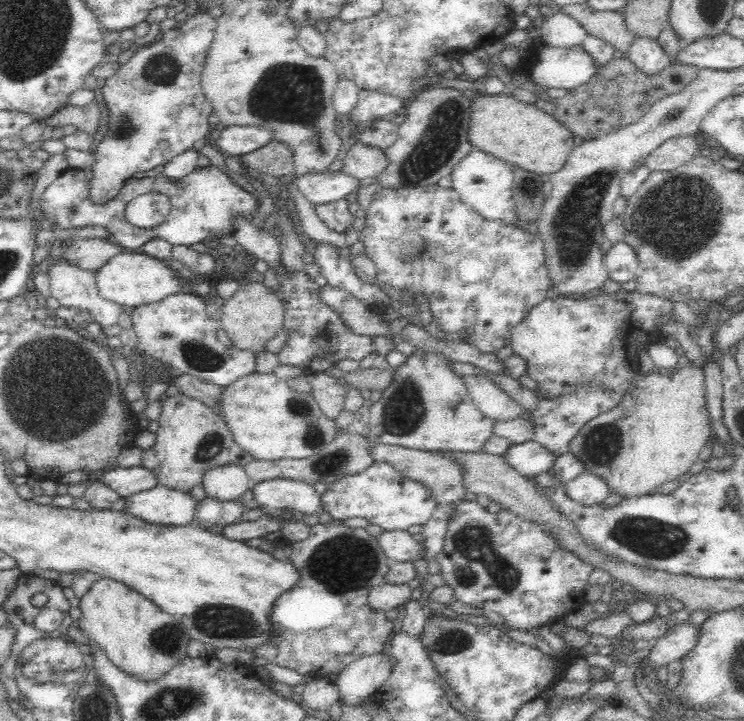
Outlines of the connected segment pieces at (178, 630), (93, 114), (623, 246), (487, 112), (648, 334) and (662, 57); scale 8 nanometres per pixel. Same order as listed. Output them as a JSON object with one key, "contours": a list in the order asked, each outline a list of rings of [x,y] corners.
{"contours":[[[[97,575],[79,599],[81,619],[78,627],[122,669],[151,679],[186,655],[191,638],[182,621],[164,612],[140,591],[132,589],[120,579]]],[[[95,100],[88,102],[85,106],[73,106],[66,102],[64,106],[58,107],[54,112],[45,116],[47,125],[62,127],[65,124],[73,124],[75,128],[88,131],[91,135],[98,128],[100,112]]],[[[622,239],[606,248],[604,264],[608,267],[610,278],[623,283],[635,278],[639,260],[634,247]]],[[[508,93],[487,95],[475,100],[474,110],[472,110],[472,122],[470,122],[468,132],[475,147],[496,155],[497,158],[504,160],[508,164],[514,163],[516,168],[520,167],[541,175],[551,175],[562,170],[576,146],[574,144],[574,133],[563,122],[554,118],[544,108],[539,108],[534,103],[528,104],[517,101]]],[[[621,288],[612,294],[603,293],[599,297],[564,298],[546,297],[542,302],[535,304],[511,328],[511,345],[513,353],[526,358],[528,362],[527,373],[534,378],[541,387],[541,394],[562,394],[568,392],[572,384],[578,380],[595,380],[603,382],[613,388],[618,388],[623,394],[632,382],[632,367],[637,365],[637,353],[642,346],[655,343],[662,336],[653,325],[653,318],[666,309],[672,309],[670,299],[654,294],[640,294],[638,290],[626,291]]],[[[634,35],[627,54],[640,69],[652,71],[661,69],[670,58],[670,53],[652,35]]]]}

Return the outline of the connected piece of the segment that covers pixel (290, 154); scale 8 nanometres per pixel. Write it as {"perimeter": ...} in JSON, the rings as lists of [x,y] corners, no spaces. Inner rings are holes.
{"perimeter":[[[272,141],[241,155],[242,162],[256,173],[272,174],[276,177],[295,176],[294,147],[284,141]]]}

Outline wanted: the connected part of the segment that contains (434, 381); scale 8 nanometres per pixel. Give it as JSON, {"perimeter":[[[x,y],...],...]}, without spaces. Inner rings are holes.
{"perimeter":[[[417,351],[414,356],[410,356],[409,364],[406,367],[396,369],[397,376],[394,378],[394,383],[384,392],[382,392],[381,400],[374,403],[370,407],[370,421],[368,422],[368,439],[374,444],[382,445],[400,445],[411,449],[429,450],[429,451],[451,451],[454,453],[476,453],[484,451],[484,444],[488,443],[495,435],[495,427],[497,421],[494,418],[486,417],[481,414],[479,409],[470,399],[466,387],[462,383],[462,378],[458,377],[452,371],[448,371],[448,361],[440,357],[432,355],[424,355]]]}

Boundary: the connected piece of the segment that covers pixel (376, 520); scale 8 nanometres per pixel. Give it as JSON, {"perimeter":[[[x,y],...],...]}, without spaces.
{"perimeter":[[[376,461],[370,468],[360,474],[344,476],[336,482],[327,485],[326,493],[321,497],[321,509],[334,519],[346,520],[353,516],[366,516],[370,522],[384,528],[384,530],[406,530],[413,524],[424,524],[430,518],[436,503],[432,501],[430,493],[416,482],[402,476],[393,466],[386,462]]]}

